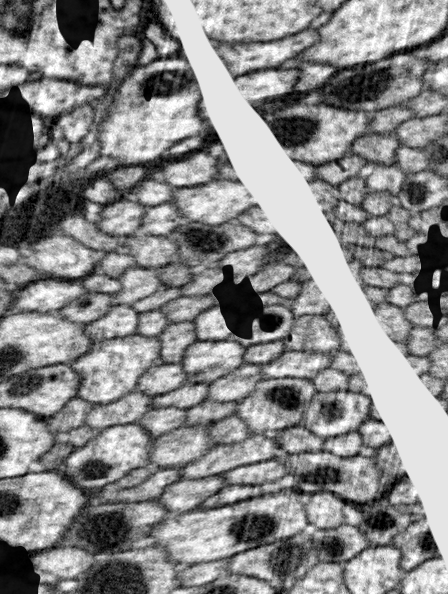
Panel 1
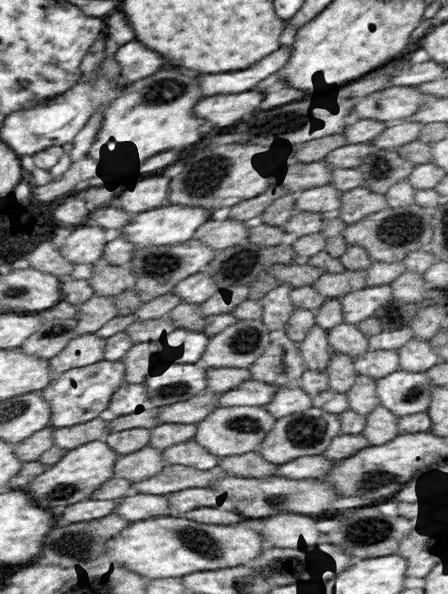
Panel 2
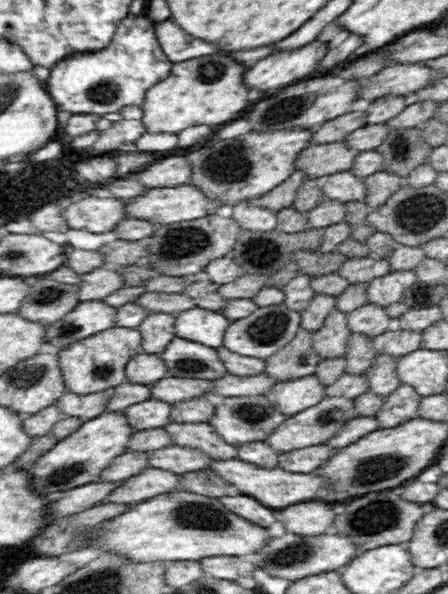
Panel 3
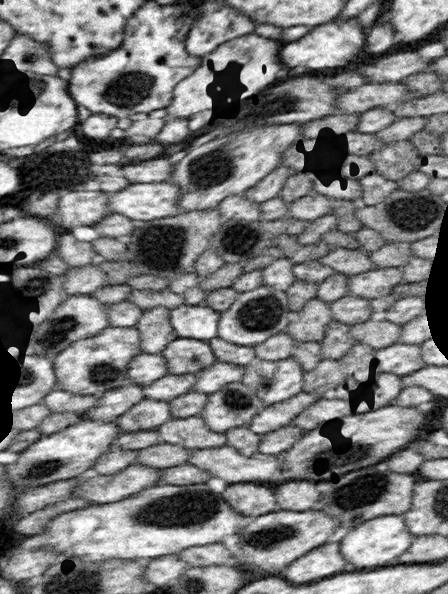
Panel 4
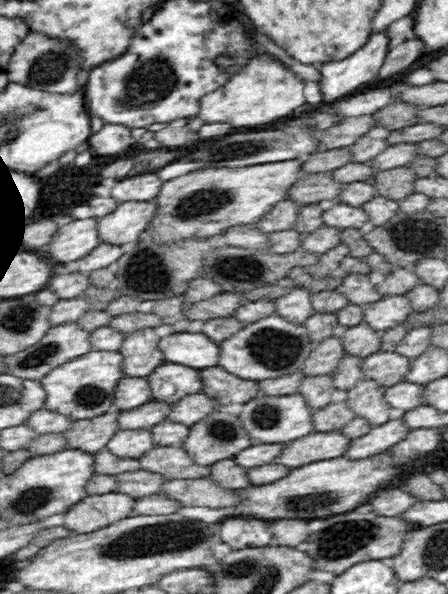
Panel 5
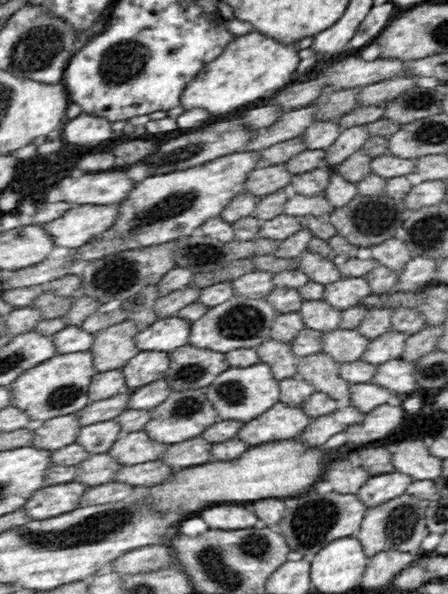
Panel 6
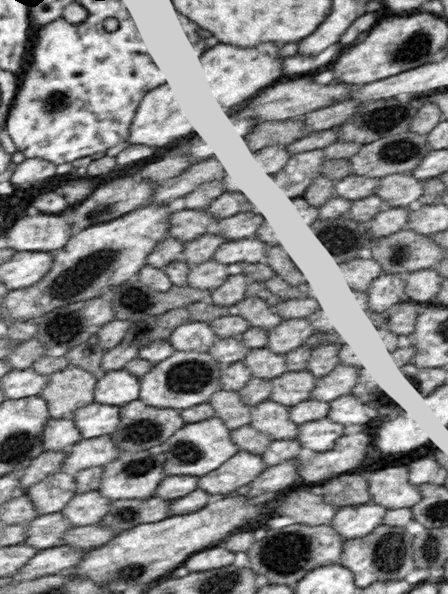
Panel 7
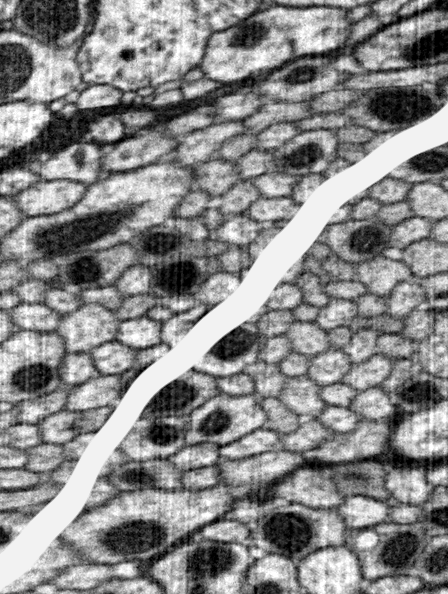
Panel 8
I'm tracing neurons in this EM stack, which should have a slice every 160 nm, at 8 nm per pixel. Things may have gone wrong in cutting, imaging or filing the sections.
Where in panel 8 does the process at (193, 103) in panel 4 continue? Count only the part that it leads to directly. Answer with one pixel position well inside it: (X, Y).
(274, 39)

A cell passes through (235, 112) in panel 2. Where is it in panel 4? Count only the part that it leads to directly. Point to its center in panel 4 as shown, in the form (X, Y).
(335, 45)

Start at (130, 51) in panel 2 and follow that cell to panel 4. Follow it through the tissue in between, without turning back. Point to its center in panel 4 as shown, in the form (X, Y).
(217, 26)

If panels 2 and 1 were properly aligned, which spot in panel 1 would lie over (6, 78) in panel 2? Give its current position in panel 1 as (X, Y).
(41, 39)

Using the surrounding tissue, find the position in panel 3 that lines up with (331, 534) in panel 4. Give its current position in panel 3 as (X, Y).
(322, 563)

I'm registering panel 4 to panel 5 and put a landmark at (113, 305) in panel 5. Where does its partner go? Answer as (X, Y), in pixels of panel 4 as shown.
(109, 281)

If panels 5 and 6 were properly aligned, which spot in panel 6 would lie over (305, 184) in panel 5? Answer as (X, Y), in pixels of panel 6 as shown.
(281, 169)

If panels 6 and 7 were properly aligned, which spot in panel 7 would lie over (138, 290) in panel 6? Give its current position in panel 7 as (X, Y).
(101, 334)

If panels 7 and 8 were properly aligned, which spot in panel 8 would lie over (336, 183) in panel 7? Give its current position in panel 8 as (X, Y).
(386, 183)

